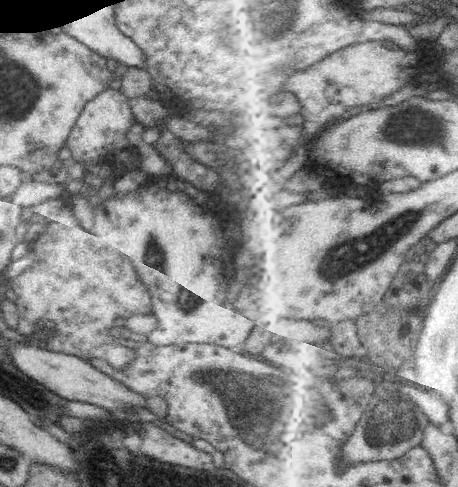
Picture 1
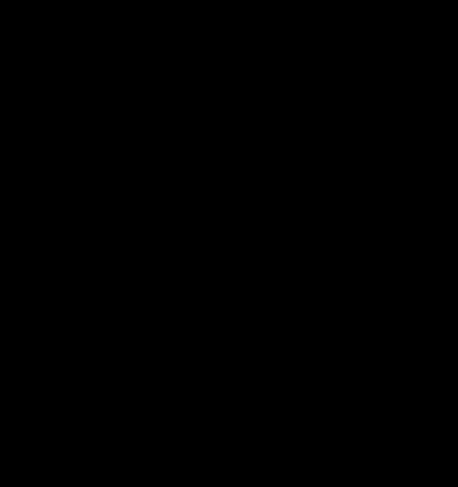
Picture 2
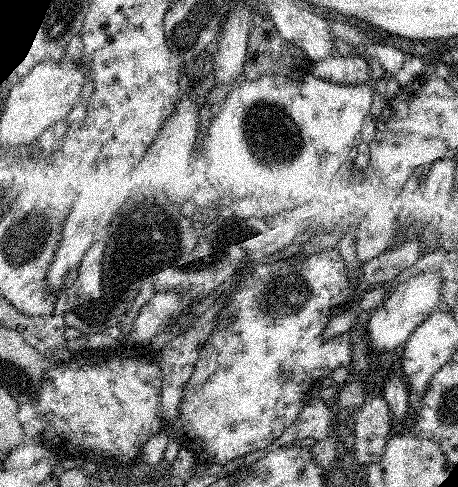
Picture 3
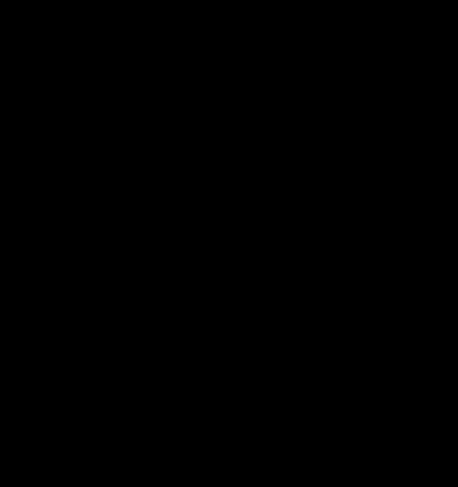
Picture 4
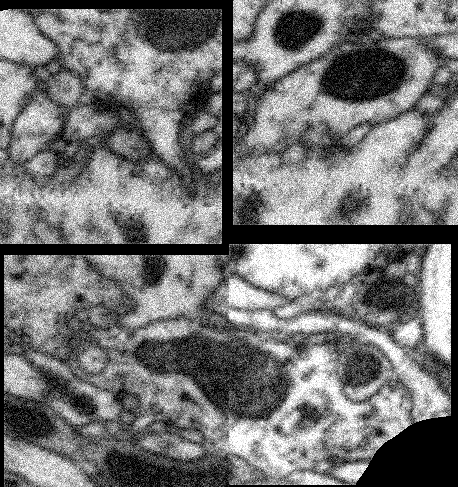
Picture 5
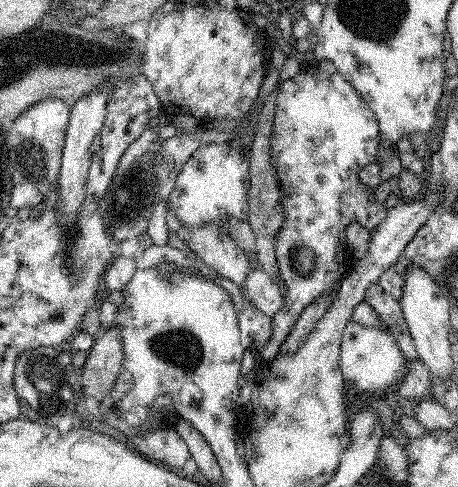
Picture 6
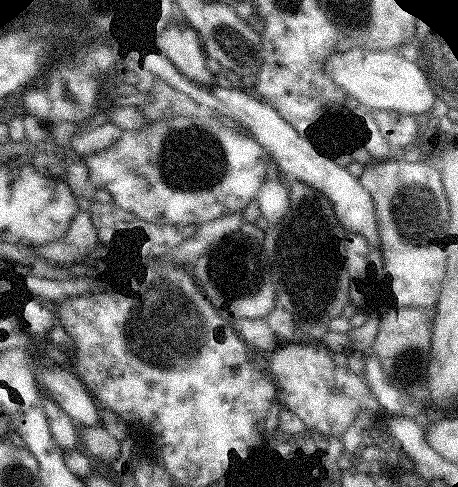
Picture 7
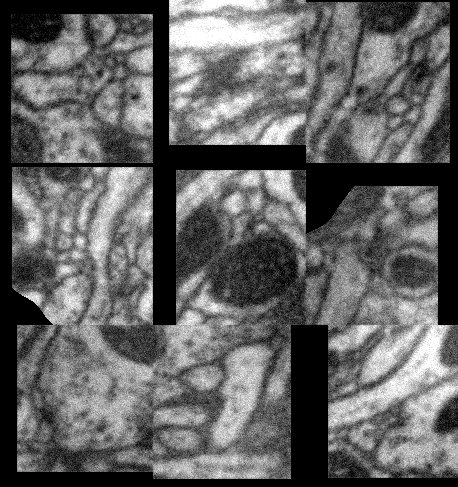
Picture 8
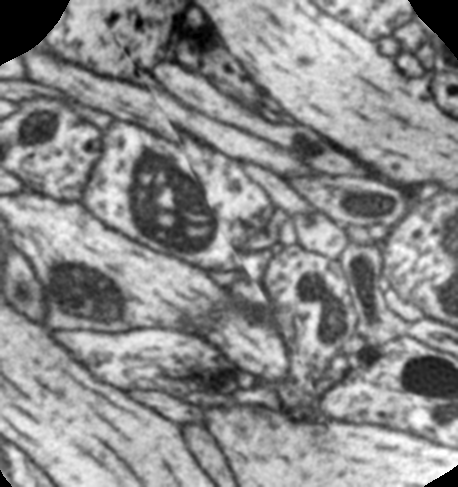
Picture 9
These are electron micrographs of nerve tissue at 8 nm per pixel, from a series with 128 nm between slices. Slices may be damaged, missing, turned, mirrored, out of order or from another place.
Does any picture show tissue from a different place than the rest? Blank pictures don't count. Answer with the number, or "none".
9

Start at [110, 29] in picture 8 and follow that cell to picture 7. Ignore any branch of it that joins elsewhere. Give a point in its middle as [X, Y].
[101, 137]

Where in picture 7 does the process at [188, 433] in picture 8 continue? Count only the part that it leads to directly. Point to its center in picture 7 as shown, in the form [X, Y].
[101, 442]

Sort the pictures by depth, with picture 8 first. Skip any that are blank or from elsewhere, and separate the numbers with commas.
8, 7, 3, 6, 1, 5

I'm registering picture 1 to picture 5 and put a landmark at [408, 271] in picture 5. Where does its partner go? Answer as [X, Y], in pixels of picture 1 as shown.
[413, 310]

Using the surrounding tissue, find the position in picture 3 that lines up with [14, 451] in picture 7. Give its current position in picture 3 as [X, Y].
[448, 383]

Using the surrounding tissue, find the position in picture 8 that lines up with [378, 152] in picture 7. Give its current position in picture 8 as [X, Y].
[423, 295]

